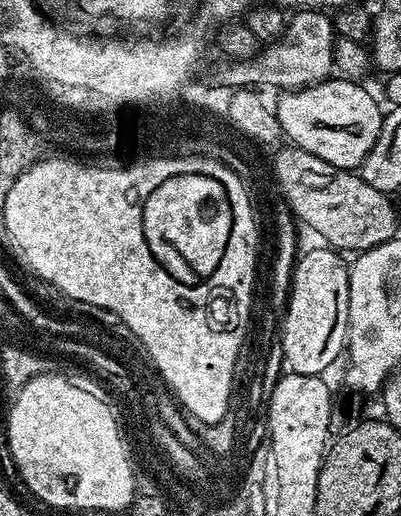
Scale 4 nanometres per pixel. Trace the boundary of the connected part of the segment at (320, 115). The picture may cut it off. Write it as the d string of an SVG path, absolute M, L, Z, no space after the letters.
M327 79L295 91L284 91L274 112L283 136L293 146L305 149L334 167L359 170L380 134L380 105L354 81Z

